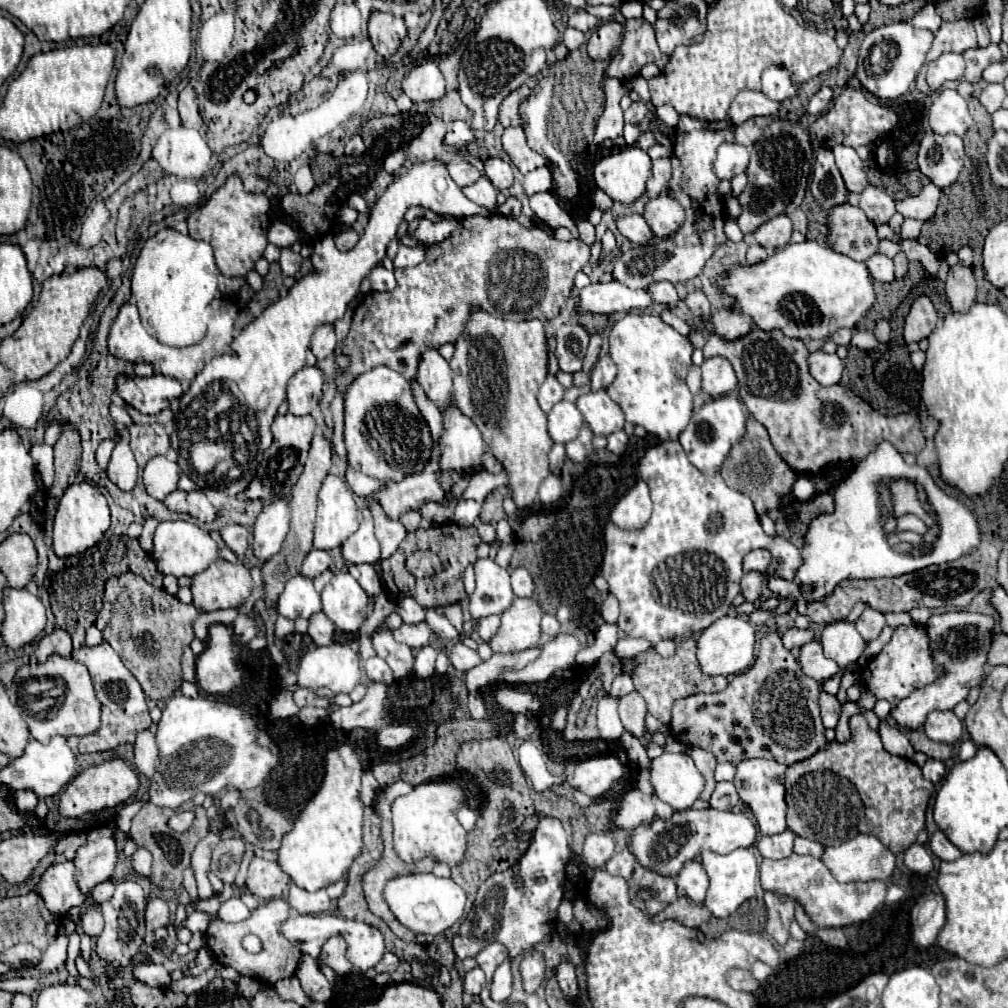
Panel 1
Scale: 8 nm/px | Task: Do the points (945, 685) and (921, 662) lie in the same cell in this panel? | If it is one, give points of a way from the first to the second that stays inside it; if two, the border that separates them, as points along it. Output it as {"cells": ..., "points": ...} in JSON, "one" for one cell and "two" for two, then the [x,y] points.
{"cells":"two","points":[[892,708],[896,707],[904,698],[910,696],[914,690],[919,690],[935,682],[939,678],[940,670]]}

